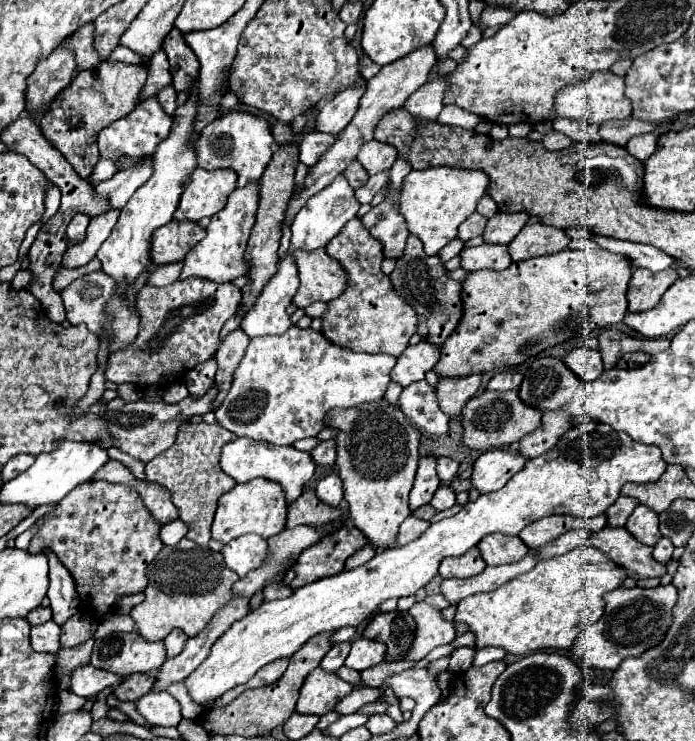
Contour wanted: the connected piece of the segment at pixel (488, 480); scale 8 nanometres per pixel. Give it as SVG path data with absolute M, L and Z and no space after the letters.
M487 450L481 454L475 464L473 464L473 474L471 474L471 484L475 490L481 494L495 492L507 484L507 480L519 472L525 464L525 458L521 454L511 454L507 450Z

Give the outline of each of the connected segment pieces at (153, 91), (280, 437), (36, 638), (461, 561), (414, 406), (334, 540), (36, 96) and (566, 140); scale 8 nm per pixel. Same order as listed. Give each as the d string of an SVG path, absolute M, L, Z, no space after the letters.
M159 50L151 60L149 60L149 76L147 76L147 82L139 94L139 100L145 100L145 98L151 98L151 96L157 96L157 90L165 88L165 86L171 86L173 82L173 76L169 72L169 62L167 62L167 56L163 50Z
M291 326L285 334L253 338L243 360L239 362L231 390L225 402L215 410L217 422L235 432L237 436L247 436L253 440L265 440L271 444L293 444L295 440L317 436L327 428L329 412L335 408L357 408L361 404L377 402L385 396L387 384L391 382L389 372L395 366L395 356L391 354L355 354L349 348L331 344L321 332L313 328Z
M49 620L41 626L33 626L31 628L31 648L35 652L51 652L57 654L59 652L59 626Z
M473 548L469 554L463 554L461 558L445 558L439 564L439 574L443 578L469 578L485 570L485 560L481 558L479 550Z
M425 380L403 388L399 408L421 432L441 436L449 430L449 416L441 412L435 390Z
M343 526L341 530L323 538L313 548L307 548L297 558L289 574L283 576L283 582L293 590L297 590L313 580L335 576L343 572L345 560L365 544L367 544L367 538L357 528Z
M55 48L49 58L41 60L35 72L29 76L27 92L25 92L25 112L33 116L33 110L41 110L41 106L49 106L55 96L69 86L75 72L73 52L67 48Z
M551 130L543 136L541 140L543 148L547 150L563 150L563 148L569 148L573 144L573 140L569 136L565 136L563 132L557 132L557 130Z

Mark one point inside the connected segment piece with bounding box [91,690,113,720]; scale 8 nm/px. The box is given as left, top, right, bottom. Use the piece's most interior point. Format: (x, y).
(100, 707)

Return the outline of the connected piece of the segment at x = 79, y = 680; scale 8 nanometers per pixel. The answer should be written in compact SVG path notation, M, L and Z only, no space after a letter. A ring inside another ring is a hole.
M91 664L79 666L77 670L73 670L71 674L71 692L75 692L77 696L89 698L89 696L97 696L105 686L117 686L123 678L107 672L107 670L97 670Z

